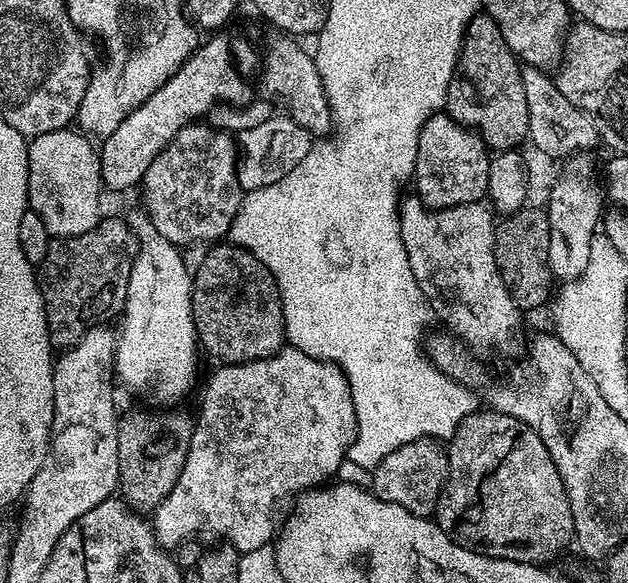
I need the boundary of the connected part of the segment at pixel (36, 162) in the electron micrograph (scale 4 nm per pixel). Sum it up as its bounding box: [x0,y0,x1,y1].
[28,128,104,239]

